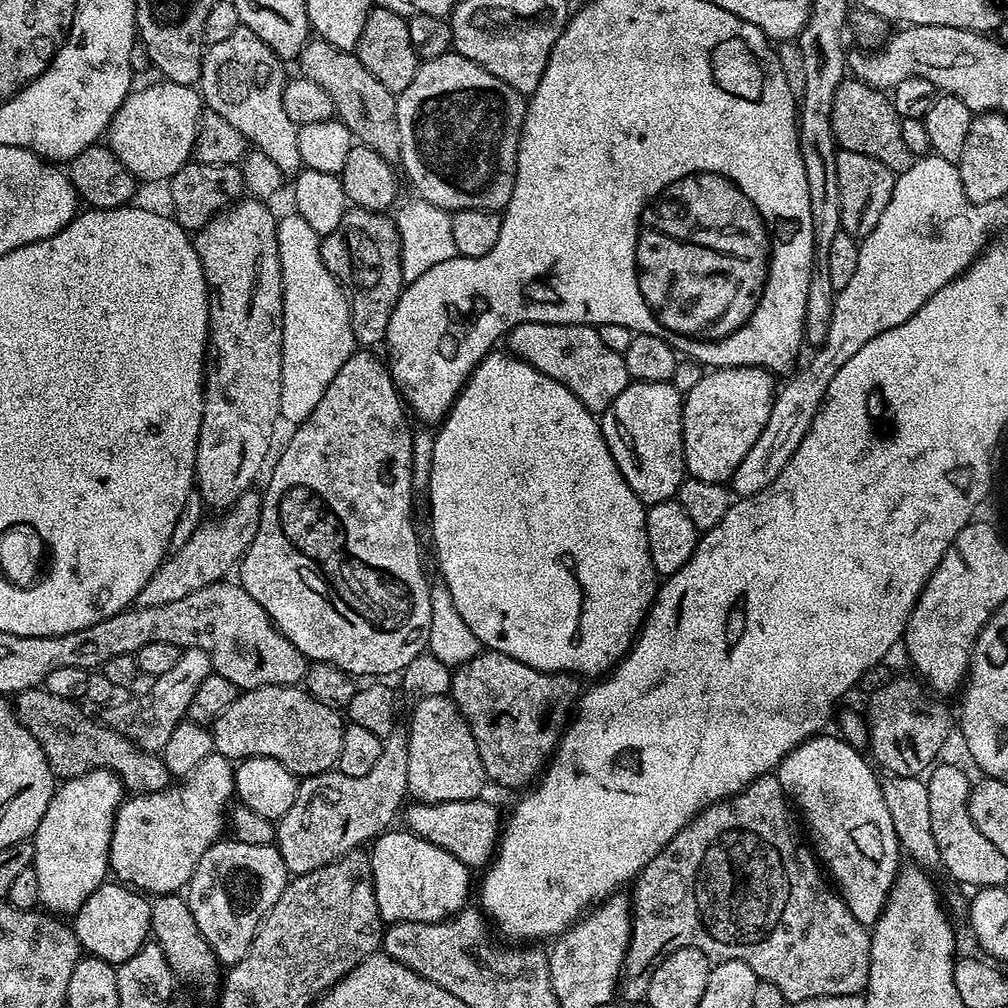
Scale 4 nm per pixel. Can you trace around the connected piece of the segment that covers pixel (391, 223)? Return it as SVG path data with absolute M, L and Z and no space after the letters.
M349 207L342 222L338 222L338 230L321 239L320 253L322 262L326 262L326 270L334 274L348 295L357 345L379 345L390 326L390 314L394 314L394 306L406 287L395 219L382 212L373 212L370 208Z

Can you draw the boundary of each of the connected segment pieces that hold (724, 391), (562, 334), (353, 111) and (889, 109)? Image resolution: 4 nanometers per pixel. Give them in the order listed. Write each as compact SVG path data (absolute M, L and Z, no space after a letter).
M718 368L708 370L703 373L701 381L687 392L684 396L684 466L687 475L694 480L702 482L714 482L715 484L724 484L731 481L734 470L746 458L746 454L750 454L750 446L754 446L754 442L758 442L758 434L762 434L762 430L766 426L766 422L770 418L770 410L772 403L776 400L778 384L775 384L773 373L767 372L764 368Z
M526 322L511 329L506 336L507 351L525 360L534 370L562 382L586 410L604 414L611 409L614 398L626 390L630 382L623 355L603 344L599 331L591 324L539 324Z
M319 38L309 39L298 57L299 75L318 82L330 100L335 115L348 127L353 137L370 150L382 154L389 162L400 159L400 139L398 138L398 118L396 117L396 96L366 66L362 66L360 57L355 51L339 48Z
M846 78L834 94L832 129L837 145L845 152L866 154L894 174L905 172L912 165L912 152L902 142L901 118L894 110L891 99L883 91L863 84L855 78Z

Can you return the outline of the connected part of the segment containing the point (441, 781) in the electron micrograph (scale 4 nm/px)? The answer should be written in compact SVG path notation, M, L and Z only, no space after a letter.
M451 695L421 696L412 708L412 721L406 724L408 733L408 749L410 750L410 778L408 791L411 799L425 804L438 802L458 802L474 800L481 795L486 785L482 758L478 758L478 746L474 746L474 734L470 734L470 726L461 714Z

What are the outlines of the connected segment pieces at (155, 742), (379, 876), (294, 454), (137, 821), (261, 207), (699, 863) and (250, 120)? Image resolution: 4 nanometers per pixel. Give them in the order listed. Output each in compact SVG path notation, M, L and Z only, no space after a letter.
M185 648L180 653L178 662L167 674L155 677L148 688L141 696L133 700L124 700L113 703L103 713L102 719L108 727L118 730L130 742L134 742L144 752L163 753L170 734L179 724L186 719L191 699L194 698L194 690L206 677L213 675L210 654L206 650L197 648Z
M407 830L381 832L370 844L374 898L385 925L451 920L469 903L470 870L454 854Z
M357 350L346 362L342 362L342 370L334 374L334 382L326 386L326 394L314 406L314 414L300 424L295 425L288 445L280 452L276 465L267 473L268 485L262 488L260 502L260 521L258 530L244 551L244 558L238 565L238 582L266 610L276 629L282 633L303 656L309 661L330 663L348 672L353 678L388 678L391 672L400 674L414 658L426 652L430 638L431 590L430 577L424 573L424 560L420 557L420 540L416 537L416 528L412 525L412 440L413 429L408 429L409 417L406 405L392 381L391 371L383 359L371 356L371 351Z
M214 750L191 776L161 792L129 795L113 822L108 860L111 875L141 894L158 897L179 893L194 874L202 854L221 839L230 808L228 799L233 799L235 790L233 761Z
M241 198L231 208L219 212L194 236L196 253L202 262L208 287L208 351L194 484L200 499L209 509L231 508L242 493L255 485L252 483L256 475L265 471L268 443L280 420L284 279L278 258L278 216L268 208L271 207L263 200Z
M774 774L759 776L754 782L750 782L738 794L728 797L727 800L718 800L708 805L695 816L666 847L655 856L650 863L640 871L640 875L634 881L634 887L630 892L630 907L632 909L632 933L628 943L626 958L618 985L621 997L624 996L630 1002L640 1003L647 997L650 986L650 978L664 957L668 957L680 948L697 948L706 954L713 962L722 960L737 960L746 962L750 970L754 970L757 980L774 982L778 990L782 990L785 1001L789 1005L796 1005L810 998L822 998L823 996L858 996L868 987L870 978L870 946L872 938L869 929L846 906L844 897L837 894L830 887L817 857L811 851L804 852L800 840L796 837L796 828L788 817L789 801L786 799L782 786Z
M242 26L238 30L234 30L234 34L230 34L230 38L217 44L207 45L200 71L198 91L203 103L211 111L222 114L222 118L226 118L226 122L230 122L230 126L234 126L234 130L238 130L238 134L242 134L253 149L269 156L278 166L278 170L282 170L286 174L295 174L302 168L298 154L300 129L297 124L290 122L290 114L286 114L284 105L286 75L284 76L283 67L285 68L285 65L280 57L273 54L270 46L266 46L266 42L262 42L262 38L258 38L258 34L254 34L254 30Z

